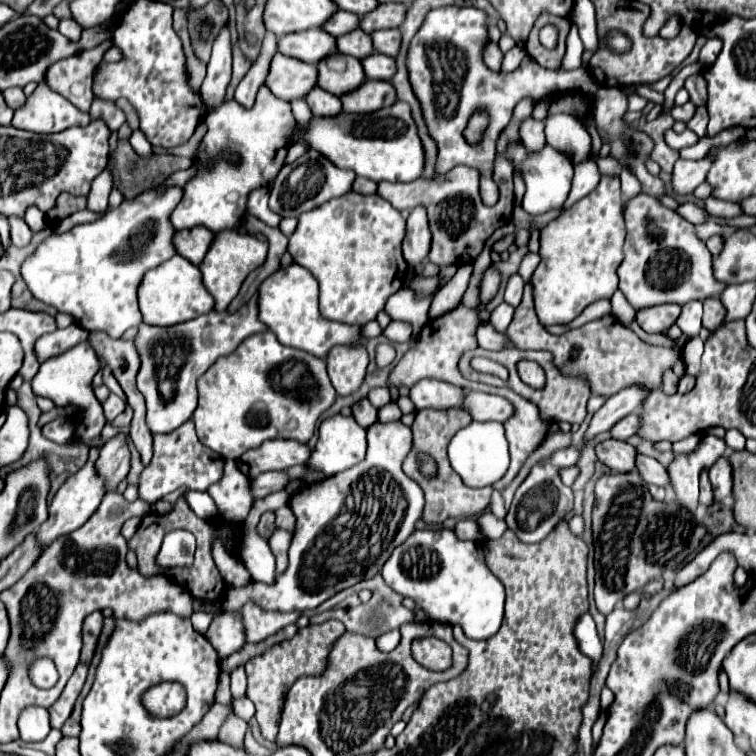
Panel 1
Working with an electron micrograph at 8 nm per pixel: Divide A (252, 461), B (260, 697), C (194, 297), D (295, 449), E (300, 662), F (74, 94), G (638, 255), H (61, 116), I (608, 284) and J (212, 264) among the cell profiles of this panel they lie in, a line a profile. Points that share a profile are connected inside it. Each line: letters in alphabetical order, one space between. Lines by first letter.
A D
B E
C
F
G
H
I
J

